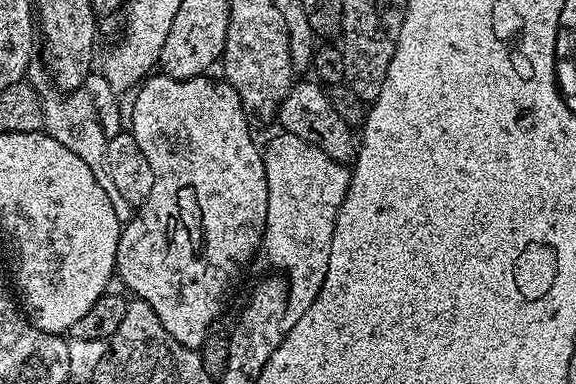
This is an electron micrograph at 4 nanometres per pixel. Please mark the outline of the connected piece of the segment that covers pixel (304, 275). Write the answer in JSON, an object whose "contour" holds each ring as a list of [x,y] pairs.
{"contour":[[[278,133],[269,144],[264,144],[263,154],[265,157],[265,176],[267,177],[267,221],[265,222],[265,238],[263,240],[264,254],[269,254],[269,259],[274,263],[276,270],[287,274],[287,282],[289,284],[289,300],[287,301],[287,309],[283,313],[283,328],[287,329],[291,325],[295,325],[295,321],[299,321],[299,317],[303,317],[303,313],[307,313],[307,309],[311,309],[311,305],[315,301],[315,297],[319,297],[319,289],[323,285],[323,277],[327,277],[327,257],[331,257],[331,237],[335,233],[335,221],[339,209],[343,205],[343,197],[349,191],[349,177],[351,174],[350,168],[346,164],[340,163],[337,160],[332,160],[331,157],[317,147],[315,144],[309,144],[299,136],[293,136],[286,133]]]}

